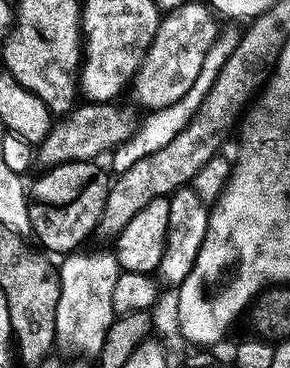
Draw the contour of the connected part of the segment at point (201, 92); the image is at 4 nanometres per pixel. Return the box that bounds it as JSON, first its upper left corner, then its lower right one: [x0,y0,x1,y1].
[110,35,238,174]

